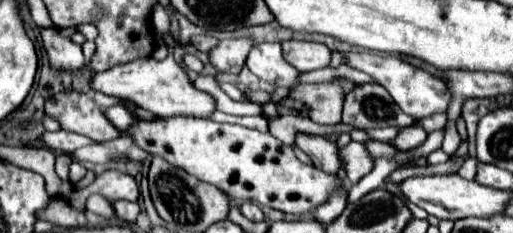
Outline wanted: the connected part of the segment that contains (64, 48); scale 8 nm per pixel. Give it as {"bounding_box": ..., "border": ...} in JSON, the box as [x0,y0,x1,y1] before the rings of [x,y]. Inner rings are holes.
{"bounding_box":[41,28,85,72],"border":[[[55,28],[41,30],[43,44],[51,62],[51,68],[57,72],[77,72],[85,66],[85,58],[79,44],[73,44],[69,38],[59,36]]]}

